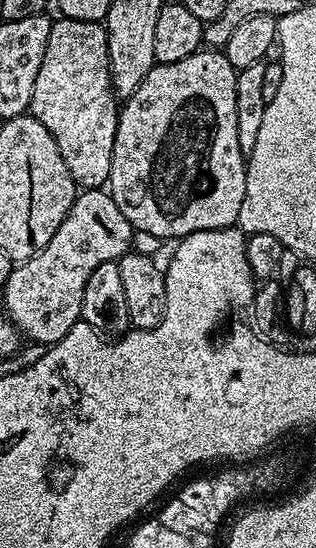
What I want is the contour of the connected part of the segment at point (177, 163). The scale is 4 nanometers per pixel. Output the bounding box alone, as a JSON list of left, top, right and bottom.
[109,50,249,238]

